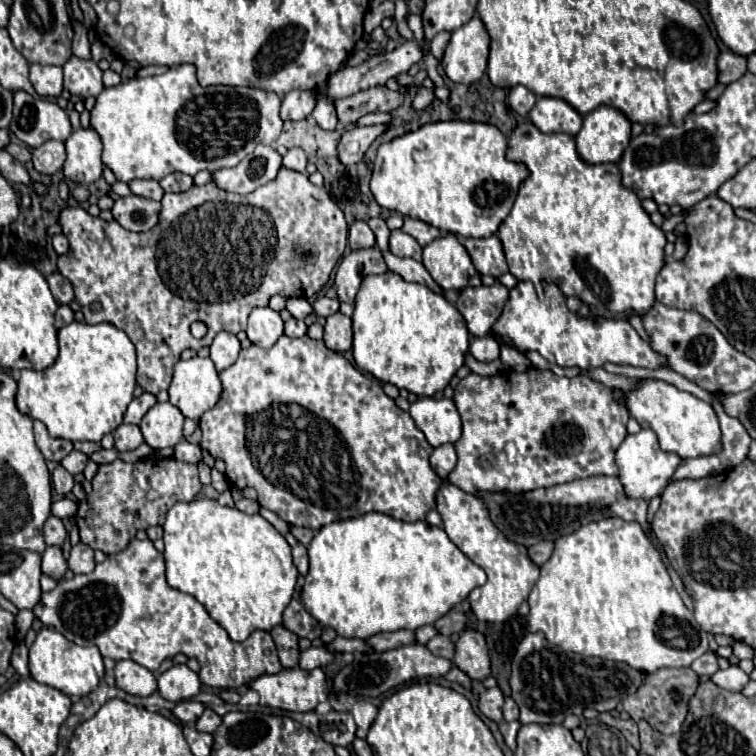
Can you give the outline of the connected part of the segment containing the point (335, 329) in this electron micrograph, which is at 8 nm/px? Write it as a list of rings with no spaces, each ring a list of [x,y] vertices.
[[[341,313],[327,317],[323,341],[331,351],[337,351],[337,353],[349,351],[351,339],[353,339],[353,333],[351,333],[351,319],[349,317],[345,317]]]

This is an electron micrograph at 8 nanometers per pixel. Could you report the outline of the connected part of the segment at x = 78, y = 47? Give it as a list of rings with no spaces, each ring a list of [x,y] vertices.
[[[73,23],[75,37],[73,37],[73,55],[79,59],[91,59],[89,41],[87,41],[87,29],[81,23]]]

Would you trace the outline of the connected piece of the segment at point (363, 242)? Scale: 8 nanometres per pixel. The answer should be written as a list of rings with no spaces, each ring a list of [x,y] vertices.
[[[355,221],[349,227],[349,247],[351,249],[365,249],[375,245],[375,235],[365,221]]]

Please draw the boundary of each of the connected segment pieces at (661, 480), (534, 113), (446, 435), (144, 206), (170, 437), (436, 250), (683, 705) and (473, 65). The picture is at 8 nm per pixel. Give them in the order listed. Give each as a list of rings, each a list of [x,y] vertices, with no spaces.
[[[641,429],[637,435],[627,435],[615,453],[615,463],[619,467],[619,479],[623,481],[627,497],[643,497],[645,501],[663,493],[679,461],[681,461],[679,455],[665,453],[659,449],[657,435],[651,429]]]
[[[539,97],[535,109],[531,109],[529,113],[529,119],[543,133],[575,135],[583,125],[583,115],[577,113],[577,109],[571,107],[567,101],[555,97]]]
[[[421,397],[409,409],[415,425],[425,433],[431,447],[457,443],[461,437],[461,419],[453,399]]]
[[[137,195],[119,197],[111,209],[115,221],[127,231],[149,231],[157,225],[161,203]]]
[[[155,403],[139,423],[143,439],[153,449],[175,447],[183,439],[185,417],[171,403]]]
[[[447,233],[435,241],[431,241],[429,245],[423,247],[423,265],[425,269],[429,271],[429,275],[435,279],[435,283],[447,293],[447,291],[459,291],[463,287],[467,287],[469,279],[477,273],[473,263],[471,263],[471,257],[467,253],[467,249],[457,241],[455,235]]]
[[[659,669],[655,673],[645,675],[641,687],[635,693],[627,695],[617,705],[617,711],[627,711],[633,721],[645,719],[659,733],[673,735],[681,729],[689,711],[689,701],[693,699],[697,687],[699,687],[699,677],[691,669]]]
[[[479,17],[455,29],[445,47],[441,67],[455,83],[475,83],[481,79],[489,57],[489,35]]]

